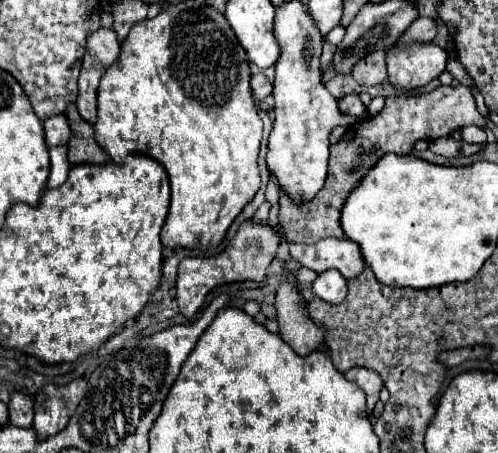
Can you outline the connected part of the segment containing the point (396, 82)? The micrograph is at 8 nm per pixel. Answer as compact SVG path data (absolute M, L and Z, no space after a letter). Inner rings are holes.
M434 43L412 45L402 53L388 51L388 81L392 87L402 91L414 91L428 85L432 79L440 77L446 69L446 51Z

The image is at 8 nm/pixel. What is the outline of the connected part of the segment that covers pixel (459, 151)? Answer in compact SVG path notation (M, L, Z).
M438 137L436 141L428 143L430 151L444 155L444 157L456 157L456 155L472 155L482 149L482 145L472 145L466 141L454 141L452 137Z

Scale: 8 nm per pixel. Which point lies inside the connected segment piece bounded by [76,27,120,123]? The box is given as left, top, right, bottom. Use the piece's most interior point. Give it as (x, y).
(102, 48)

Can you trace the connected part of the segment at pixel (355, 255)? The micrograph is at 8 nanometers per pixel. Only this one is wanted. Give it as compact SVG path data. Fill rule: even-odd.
M326 237L312 245L290 245L290 255L302 267L308 267L316 273L338 269L346 279L360 275L366 265L358 245L350 239Z

